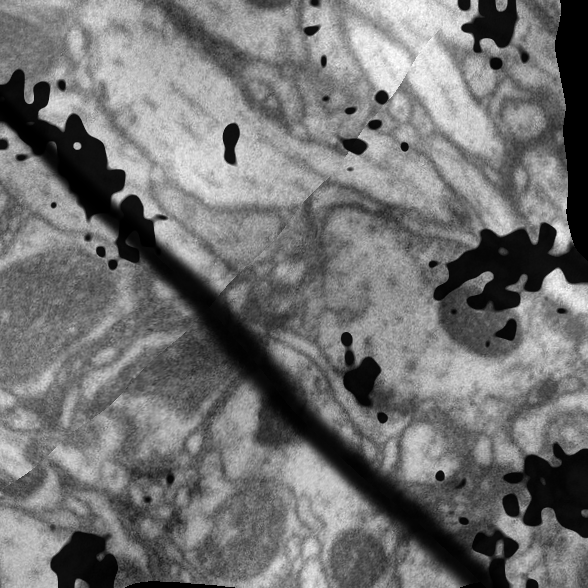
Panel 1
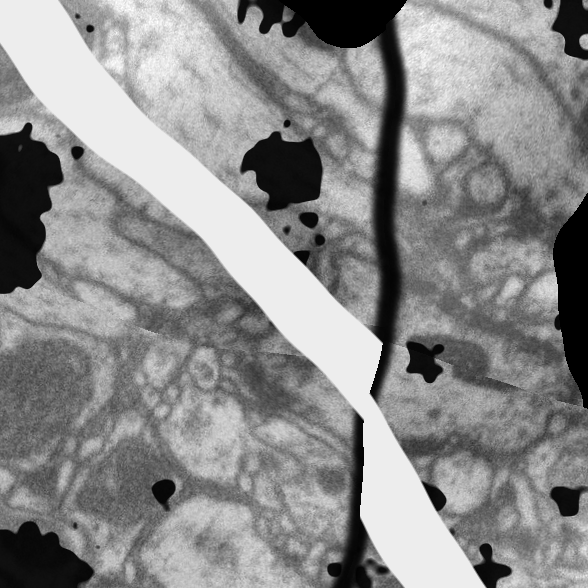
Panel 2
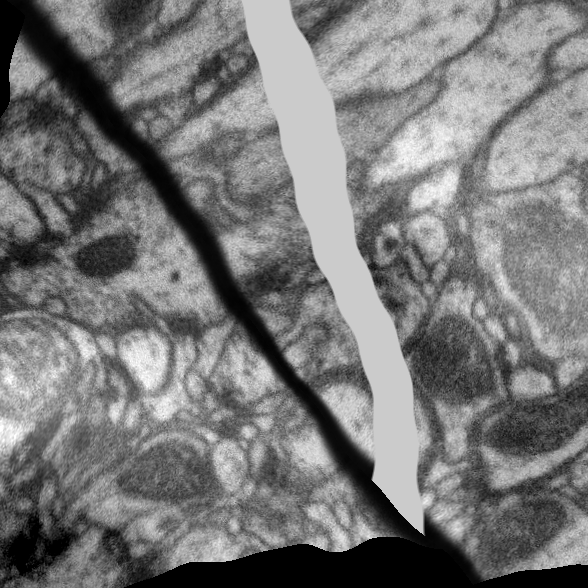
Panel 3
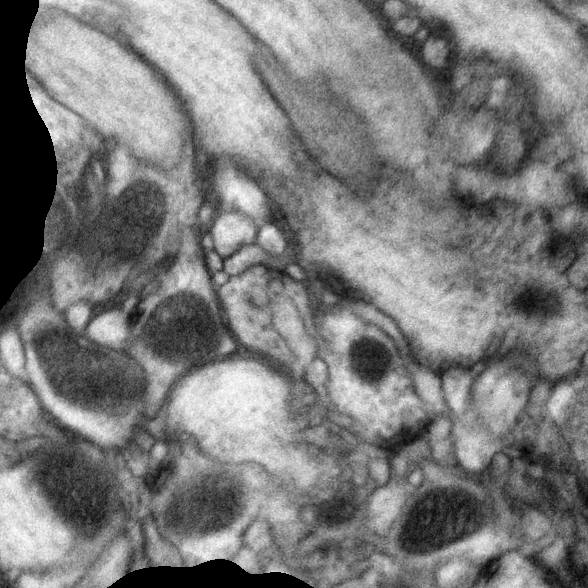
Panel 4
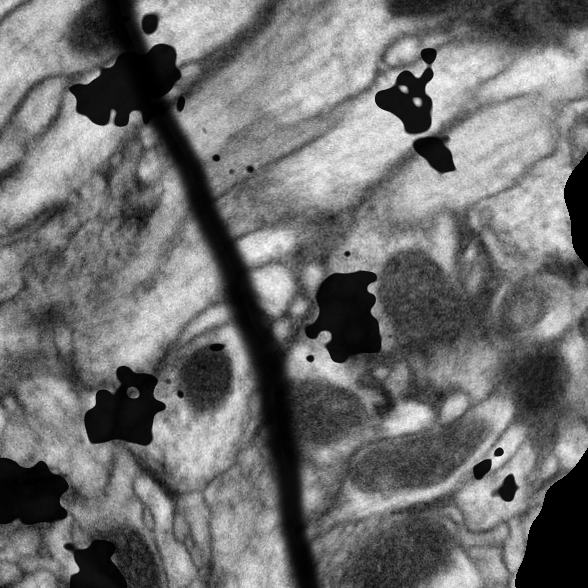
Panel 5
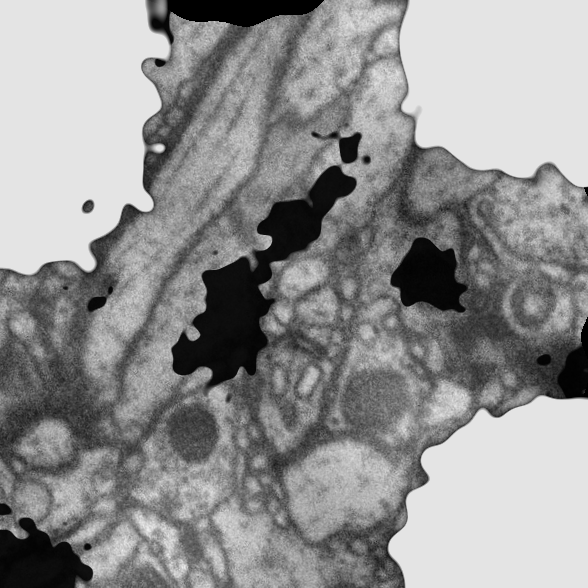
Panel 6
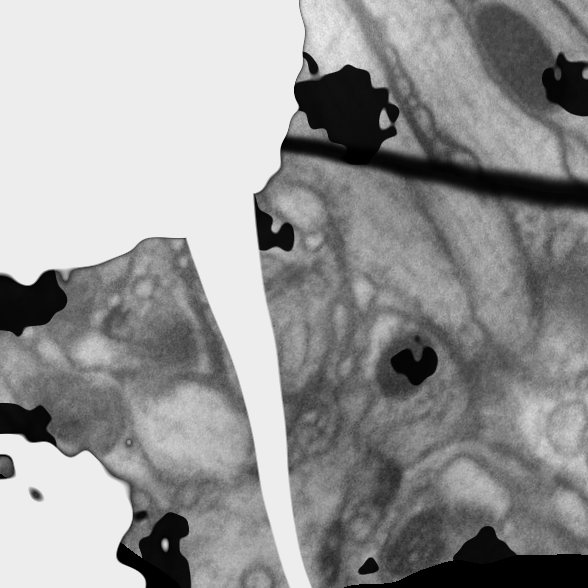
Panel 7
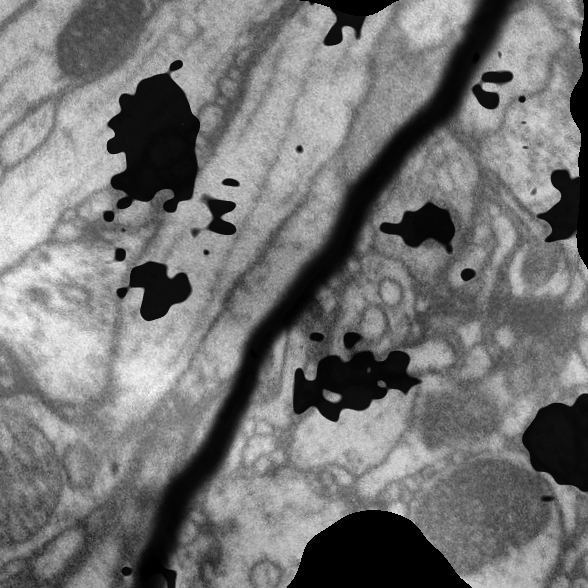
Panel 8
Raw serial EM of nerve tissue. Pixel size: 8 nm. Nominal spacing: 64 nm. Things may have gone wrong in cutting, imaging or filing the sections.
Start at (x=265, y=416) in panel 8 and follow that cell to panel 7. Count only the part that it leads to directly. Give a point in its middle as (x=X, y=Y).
(x=297, y=342)

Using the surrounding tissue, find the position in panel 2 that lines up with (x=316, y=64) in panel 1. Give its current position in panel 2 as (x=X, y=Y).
(x=356, y=105)

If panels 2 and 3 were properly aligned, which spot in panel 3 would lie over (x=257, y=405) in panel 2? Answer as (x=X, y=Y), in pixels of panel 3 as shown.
(x=281, y=290)

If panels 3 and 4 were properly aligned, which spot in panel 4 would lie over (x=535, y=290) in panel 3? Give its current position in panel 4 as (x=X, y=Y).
(x=129, y=255)

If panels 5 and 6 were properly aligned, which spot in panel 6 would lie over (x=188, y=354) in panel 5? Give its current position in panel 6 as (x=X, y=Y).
(x=178, y=412)

